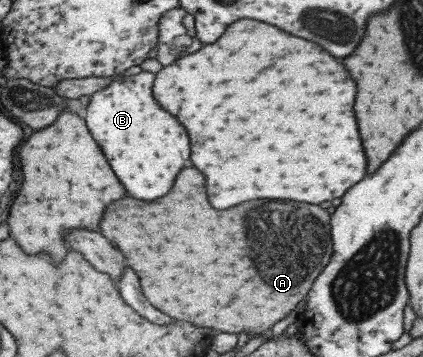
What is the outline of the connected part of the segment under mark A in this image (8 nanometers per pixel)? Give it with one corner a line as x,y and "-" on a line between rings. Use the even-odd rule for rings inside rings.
183,168
173,180
173,188
155,202
125,196
109,204
101,216
99,232
123,252
127,266
139,276
143,296
159,312
175,320
195,322
197,326
211,326
219,332
237,335
243,330
261,334
295,308
295,302
307,294
311,282
327,264
332,251
329,214
319,206
287,200
247,200
229,210
213,210
207,204
203,182
205,178
197,168

